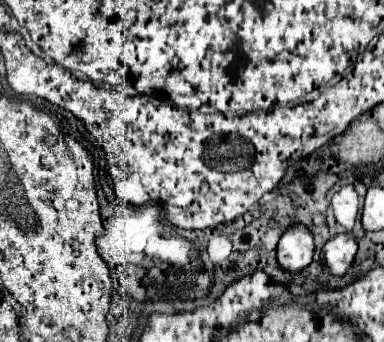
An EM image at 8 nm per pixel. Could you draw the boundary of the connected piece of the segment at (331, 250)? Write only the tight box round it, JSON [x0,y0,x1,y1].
[324,232,358,276]

